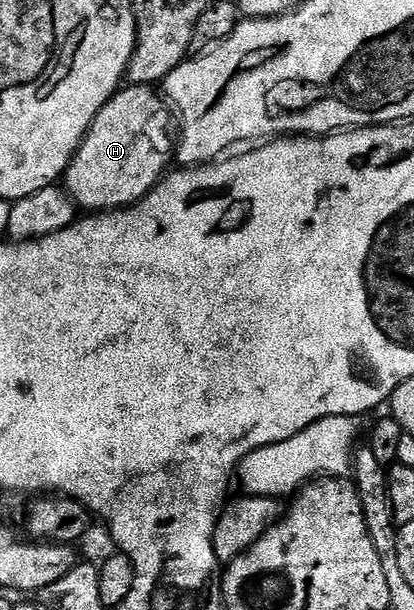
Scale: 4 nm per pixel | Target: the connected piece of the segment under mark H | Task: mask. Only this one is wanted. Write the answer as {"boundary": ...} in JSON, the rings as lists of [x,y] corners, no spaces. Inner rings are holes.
{"boundary":[[[148,84],[123,86],[96,114],[64,177],[67,196],[83,213],[131,207],[167,175],[176,152],[175,137],[170,137],[172,112],[167,101],[154,92],[157,91]]]}

